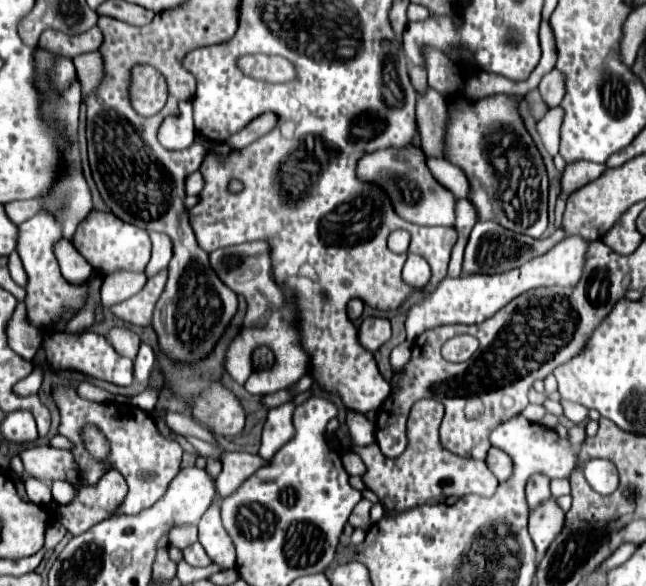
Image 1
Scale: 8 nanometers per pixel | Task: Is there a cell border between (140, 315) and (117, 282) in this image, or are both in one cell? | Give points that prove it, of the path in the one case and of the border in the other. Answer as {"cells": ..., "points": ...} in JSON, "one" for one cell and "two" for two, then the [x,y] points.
{"cells":"two","points":[[109,309],[141,292],[148,279]]}

